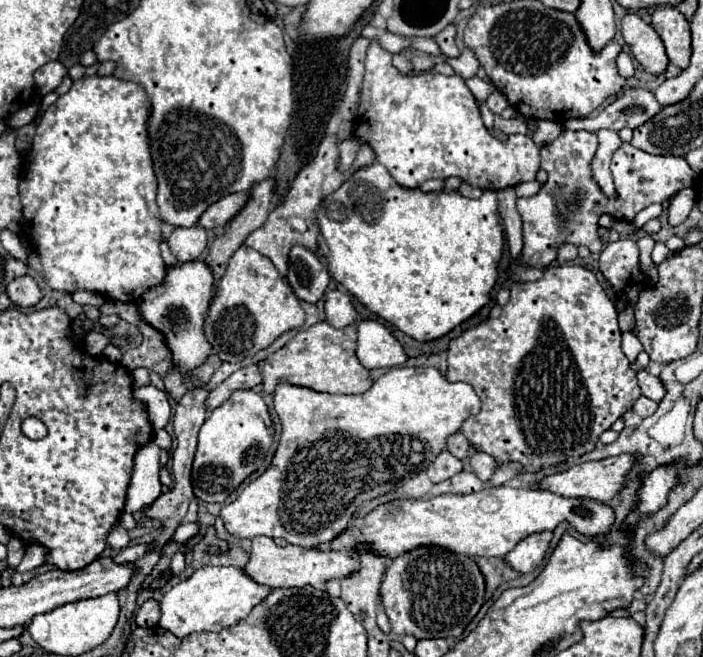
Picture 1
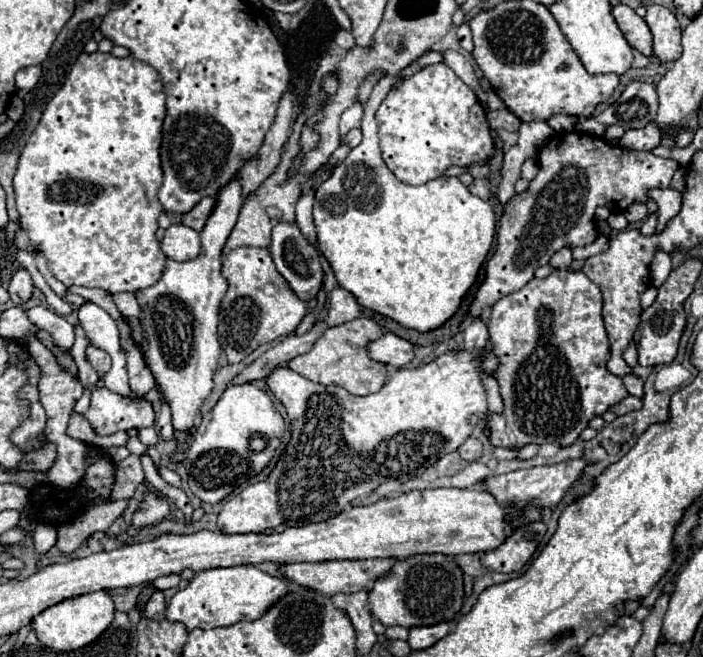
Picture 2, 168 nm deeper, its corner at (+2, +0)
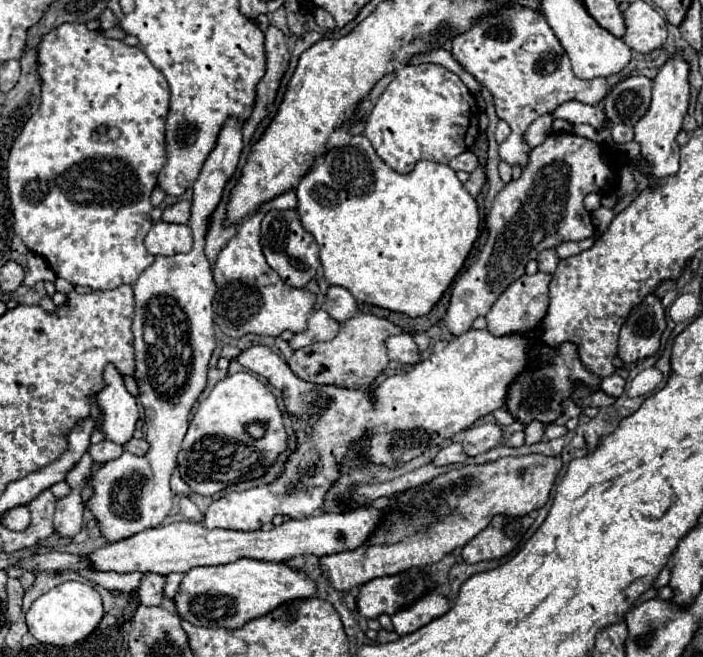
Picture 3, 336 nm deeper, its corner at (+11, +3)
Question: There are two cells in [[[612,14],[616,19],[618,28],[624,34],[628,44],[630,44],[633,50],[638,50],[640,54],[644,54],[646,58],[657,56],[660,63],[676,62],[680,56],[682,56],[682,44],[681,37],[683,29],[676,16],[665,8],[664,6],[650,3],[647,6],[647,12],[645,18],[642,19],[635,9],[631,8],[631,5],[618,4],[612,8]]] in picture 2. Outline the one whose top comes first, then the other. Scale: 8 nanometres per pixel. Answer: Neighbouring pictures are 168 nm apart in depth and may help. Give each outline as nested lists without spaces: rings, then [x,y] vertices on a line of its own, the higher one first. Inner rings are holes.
[[[650,3],[643,19],[653,36],[653,56],[657,56],[660,63],[676,62],[683,51],[683,29],[676,16],[668,8]]]
[[[618,4],[612,8],[612,14],[631,48],[644,54],[646,58],[652,57],[654,55],[652,33],[646,21],[635,12],[635,9],[632,9],[631,5]]]

